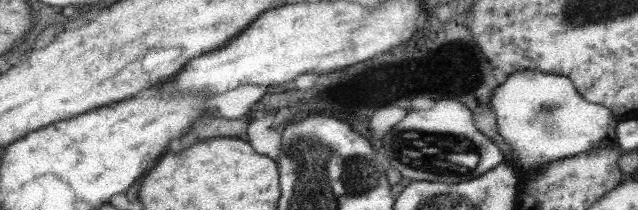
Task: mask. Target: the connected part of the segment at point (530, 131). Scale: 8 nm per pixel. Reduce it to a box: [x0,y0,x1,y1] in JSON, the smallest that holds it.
[488,69,616,174]

